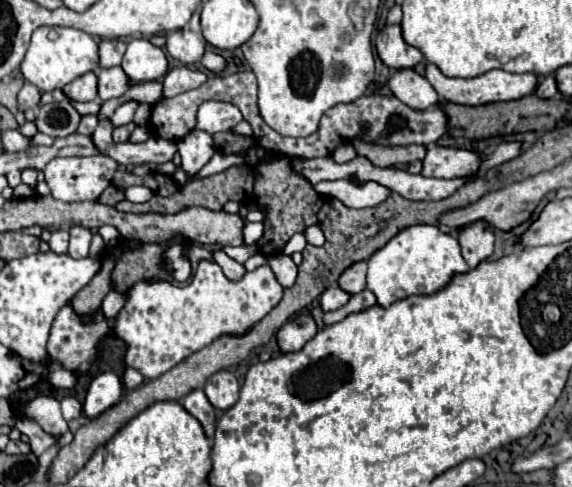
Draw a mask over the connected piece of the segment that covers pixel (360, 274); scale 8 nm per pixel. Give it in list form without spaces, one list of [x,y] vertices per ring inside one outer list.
[[[358,261],[352,267],[348,267],[342,277],[338,279],[340,287],[348,293],[360,293],[362,289],[366,289],[366,261]]]

